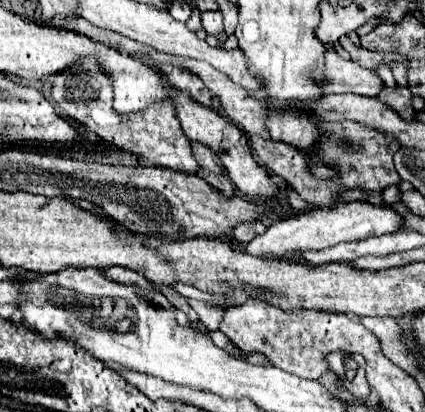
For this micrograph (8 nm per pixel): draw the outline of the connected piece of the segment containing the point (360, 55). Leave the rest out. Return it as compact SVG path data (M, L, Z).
M346 35L340 37L338 43L350 53L352 61L360 63L360 67L370 67L372 71L374 71L380 63L384 63L384 65L388 65L388 67L394 67L394 61L396 61L396 59L398 59L400 63L404 63L404 65L408 63L404 57L400 57L400 55L396 55L396 53L372 53L372 51L360 47L360 45L354 45Z

